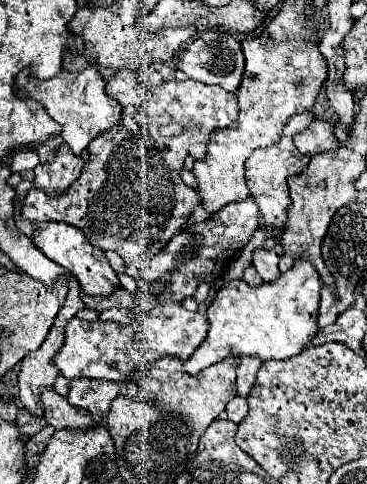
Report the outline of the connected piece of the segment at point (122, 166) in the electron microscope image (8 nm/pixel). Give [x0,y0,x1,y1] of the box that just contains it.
[21,71,239,263]

